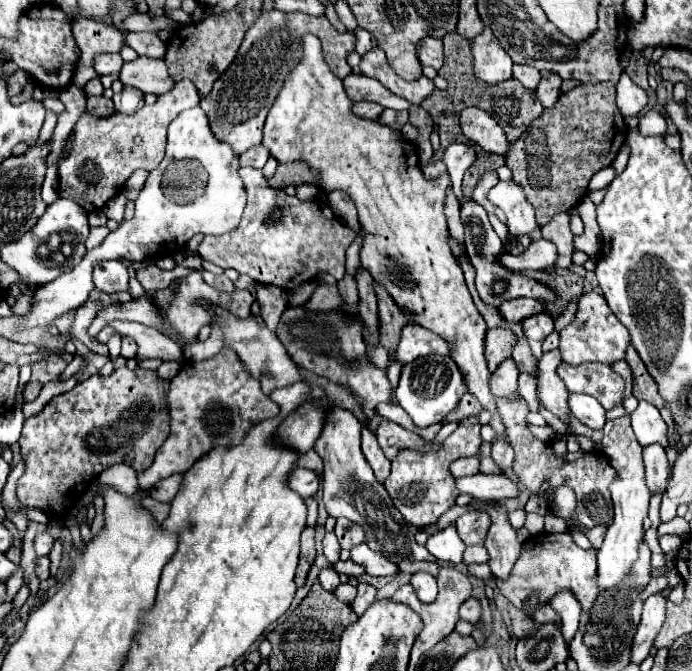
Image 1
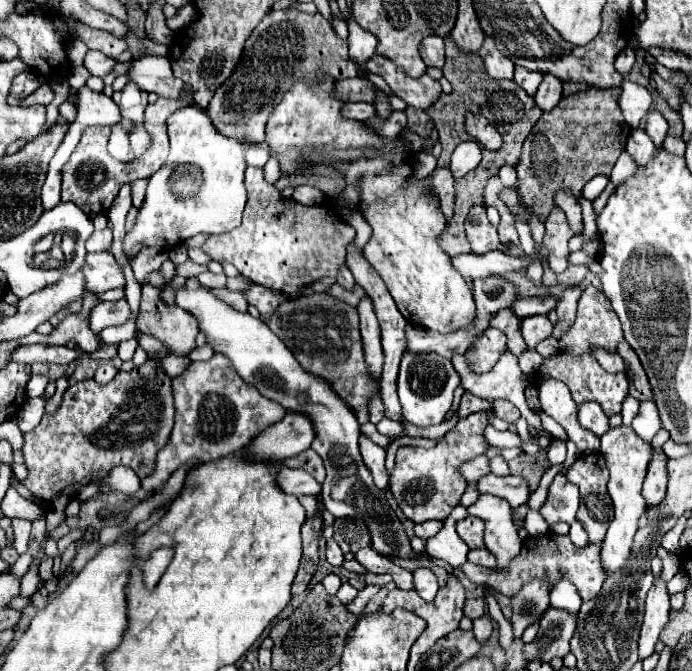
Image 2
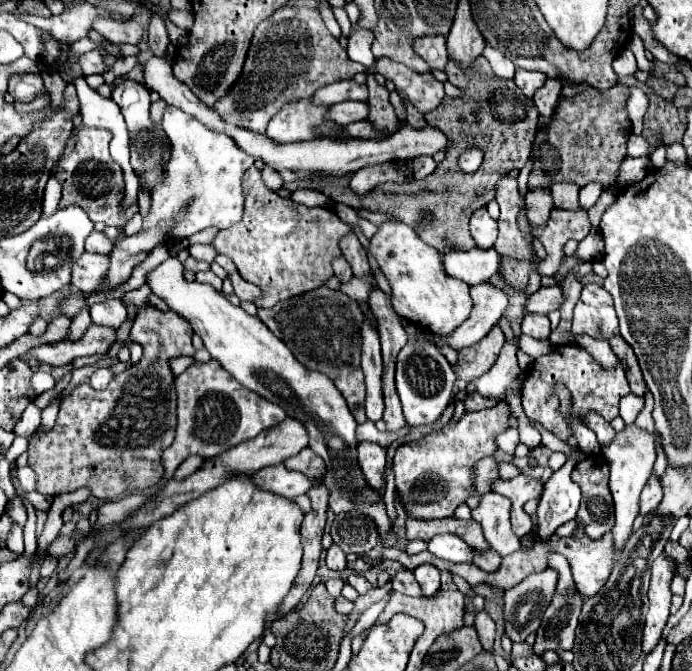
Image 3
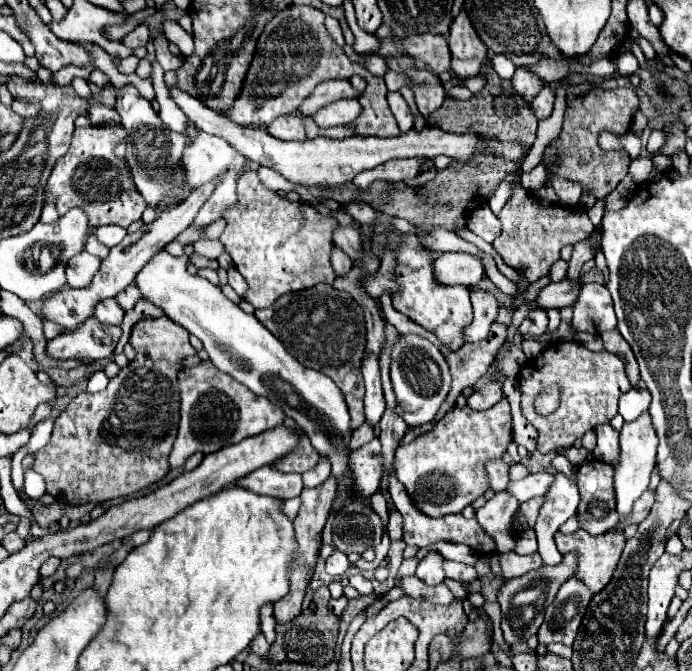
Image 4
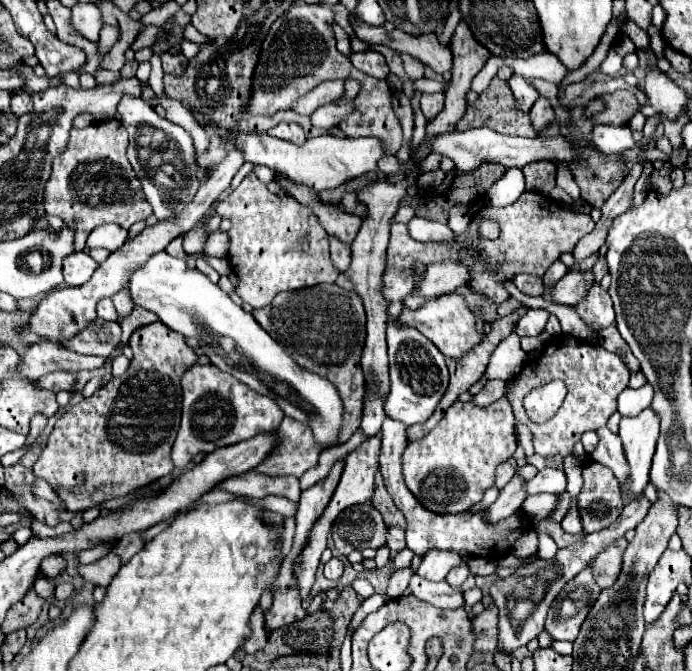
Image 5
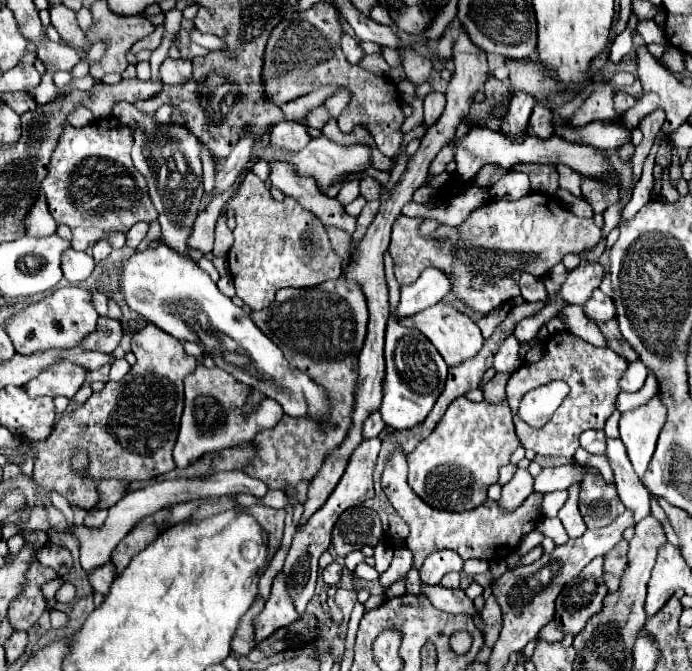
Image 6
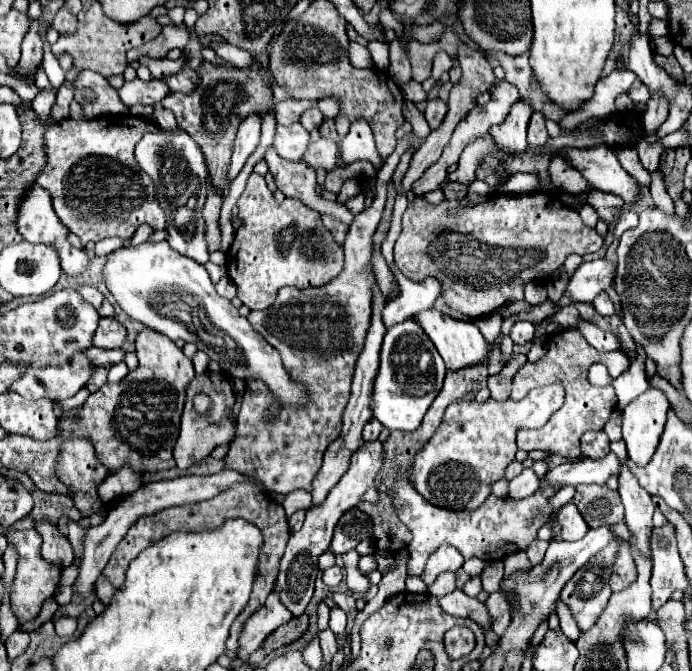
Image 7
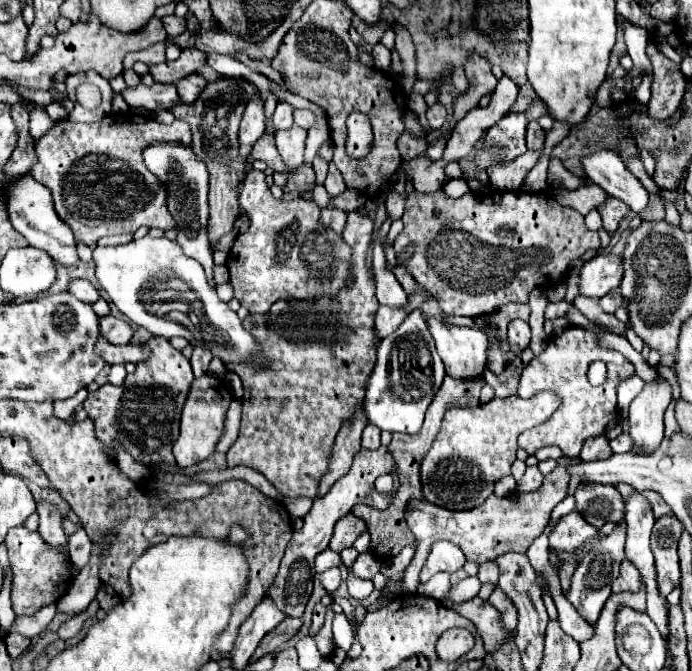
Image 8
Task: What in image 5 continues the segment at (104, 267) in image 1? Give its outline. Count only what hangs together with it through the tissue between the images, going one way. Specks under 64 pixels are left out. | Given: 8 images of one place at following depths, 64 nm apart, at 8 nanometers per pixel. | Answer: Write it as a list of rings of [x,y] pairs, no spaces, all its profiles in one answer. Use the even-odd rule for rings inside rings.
[[[72,252],[64,258],[64,282],[68,286],[82,286],[90,280],[94,270],[98,268],[98,262],[88,252]]]

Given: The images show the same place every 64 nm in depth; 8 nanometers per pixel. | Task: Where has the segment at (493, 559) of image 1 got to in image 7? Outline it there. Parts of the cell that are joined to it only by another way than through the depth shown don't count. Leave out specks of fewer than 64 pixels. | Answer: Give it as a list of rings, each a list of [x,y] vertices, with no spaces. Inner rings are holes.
[[[524,468],[524,472],[520,476],[516,476],[510,482],[510,490],[508,490],[508,498],[526,498],[530,494],[534,494],[540,486],[540,478],[534,474],[532,468]]]

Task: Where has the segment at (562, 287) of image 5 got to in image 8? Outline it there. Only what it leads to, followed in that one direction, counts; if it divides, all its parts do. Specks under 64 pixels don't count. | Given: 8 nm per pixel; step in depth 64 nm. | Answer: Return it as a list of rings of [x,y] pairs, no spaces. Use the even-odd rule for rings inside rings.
[[[600,254],[588,260],[580,272],[580,294],[602,298],[604,294],[616,290],[624,276],[622,256]]]

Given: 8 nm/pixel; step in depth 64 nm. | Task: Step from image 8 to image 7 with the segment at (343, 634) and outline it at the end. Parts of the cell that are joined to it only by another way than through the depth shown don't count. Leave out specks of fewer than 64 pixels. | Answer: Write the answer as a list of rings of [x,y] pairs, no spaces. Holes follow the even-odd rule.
[[[335,607],[330,610],[329,628],[336,635],[343,635],[347,626],[347,616],[344,611]]]

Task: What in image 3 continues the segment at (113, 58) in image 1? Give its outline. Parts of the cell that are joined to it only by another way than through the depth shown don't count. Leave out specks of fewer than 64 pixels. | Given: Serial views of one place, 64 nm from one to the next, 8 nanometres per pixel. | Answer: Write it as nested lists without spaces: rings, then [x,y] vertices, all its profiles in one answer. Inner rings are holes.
[[[92,50],[92,52],[86,52],[82,56],[78,56],[78,62],[82,68],[86,68],[86,76],[88,74],[104,74],[106,72],[106,66],[102,62],[102,56],[98,50]]]

